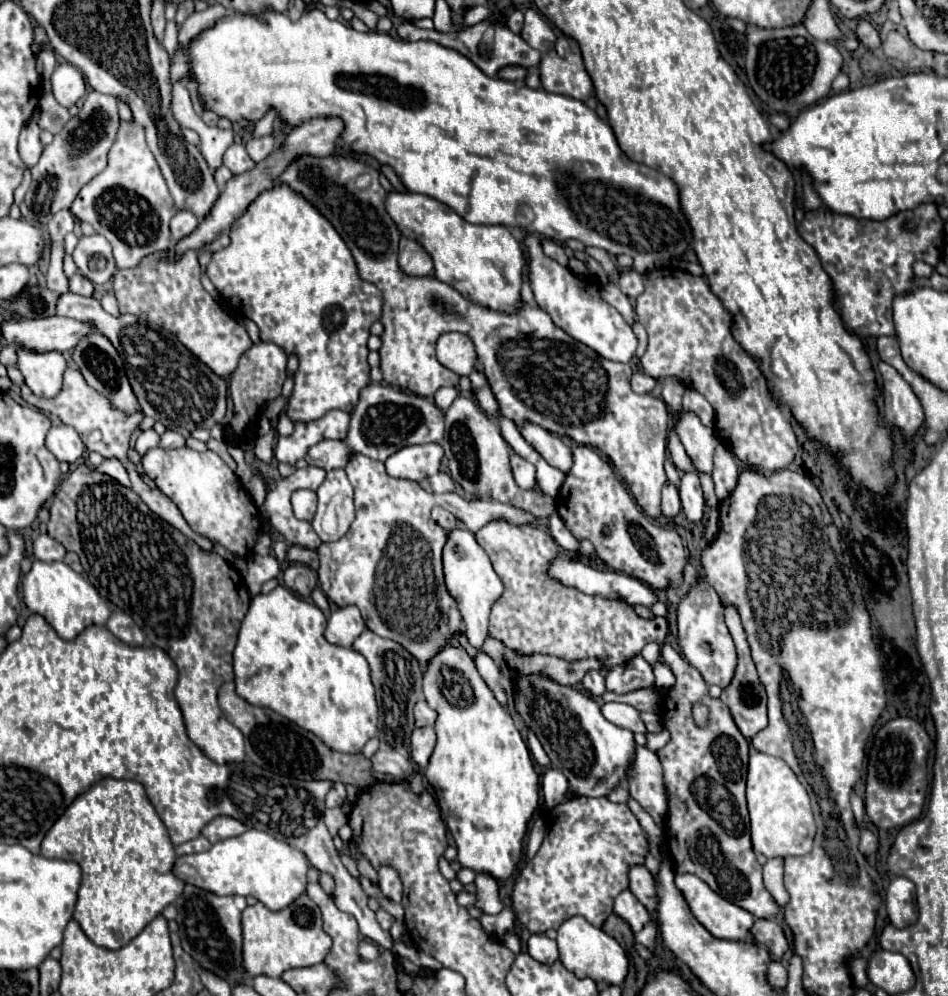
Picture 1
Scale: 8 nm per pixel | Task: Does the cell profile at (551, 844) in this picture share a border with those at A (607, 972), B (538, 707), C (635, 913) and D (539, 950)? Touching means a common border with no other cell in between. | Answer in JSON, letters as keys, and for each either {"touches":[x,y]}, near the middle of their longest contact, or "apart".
{"A":{"touches":[582,917]},"B":{"touches":[587,796]},"C":{"touches":[615,897]},"D":{"touches":[536,933]}}

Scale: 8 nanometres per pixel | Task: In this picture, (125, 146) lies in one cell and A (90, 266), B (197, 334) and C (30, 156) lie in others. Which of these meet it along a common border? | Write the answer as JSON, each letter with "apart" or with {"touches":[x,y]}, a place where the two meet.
{"A":{"touches":[110,245]},"B":{"touches":[142,258]},"C":"apart"}

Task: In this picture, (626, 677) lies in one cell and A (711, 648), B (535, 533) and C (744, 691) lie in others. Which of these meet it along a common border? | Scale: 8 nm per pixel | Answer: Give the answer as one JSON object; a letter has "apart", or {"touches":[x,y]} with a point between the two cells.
{"A":"apart","B":{"touches":[622,663]},"C":"apart"}

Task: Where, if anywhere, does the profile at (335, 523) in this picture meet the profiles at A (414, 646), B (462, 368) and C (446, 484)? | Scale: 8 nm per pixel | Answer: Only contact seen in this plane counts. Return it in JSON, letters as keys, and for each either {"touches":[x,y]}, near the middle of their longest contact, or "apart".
{"A":{"touches":[353,506]},"B":"apart","C":"apart"}

